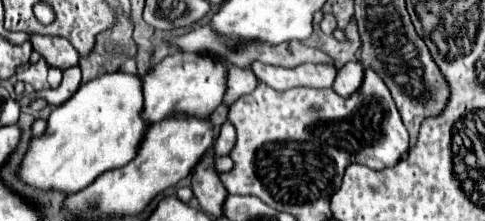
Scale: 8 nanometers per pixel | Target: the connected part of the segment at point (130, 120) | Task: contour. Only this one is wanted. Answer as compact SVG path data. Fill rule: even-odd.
M112 72L82 84L68 102L50 114L46 134L30 142L20 178L42 190L80 192L106 170L120 168L136 156L136 146L148 130L142 110L142 78L138 74Z

